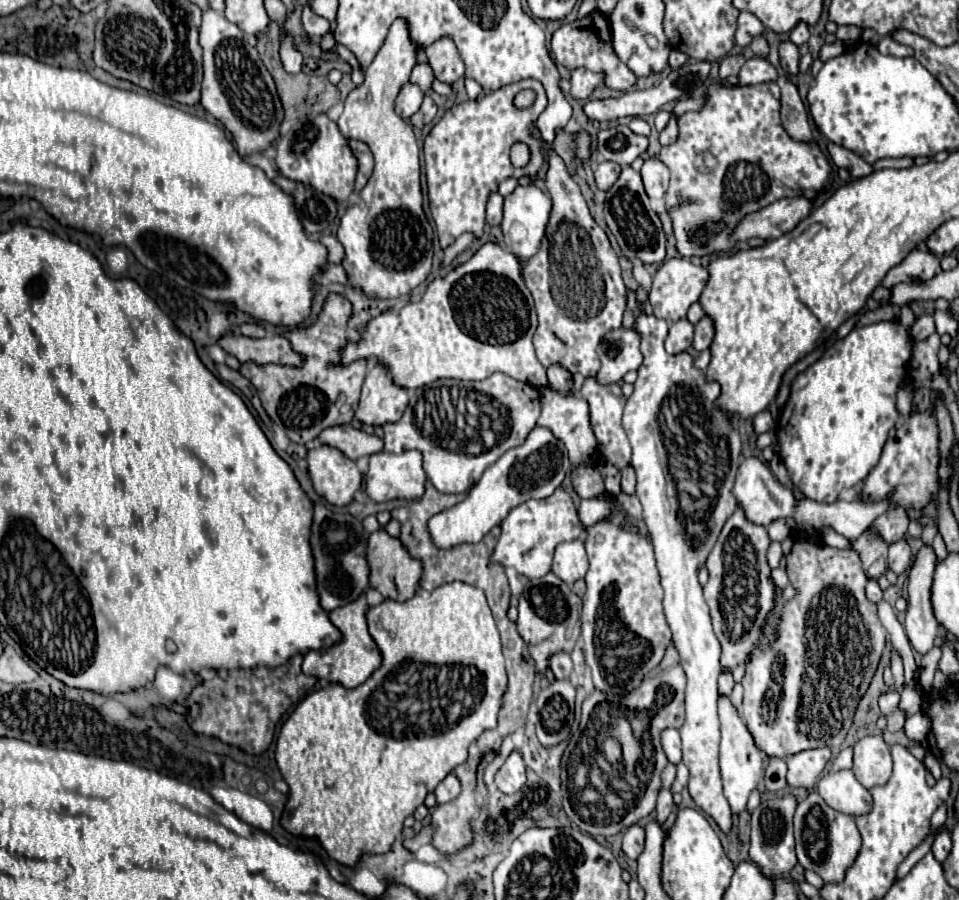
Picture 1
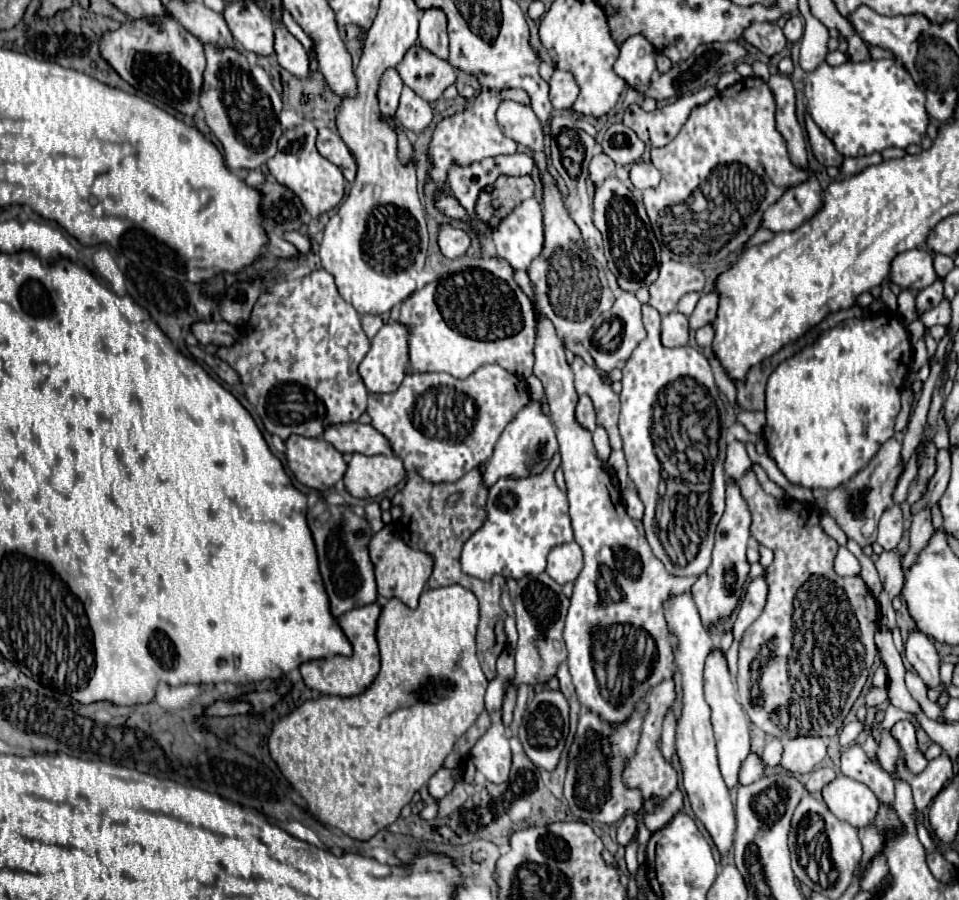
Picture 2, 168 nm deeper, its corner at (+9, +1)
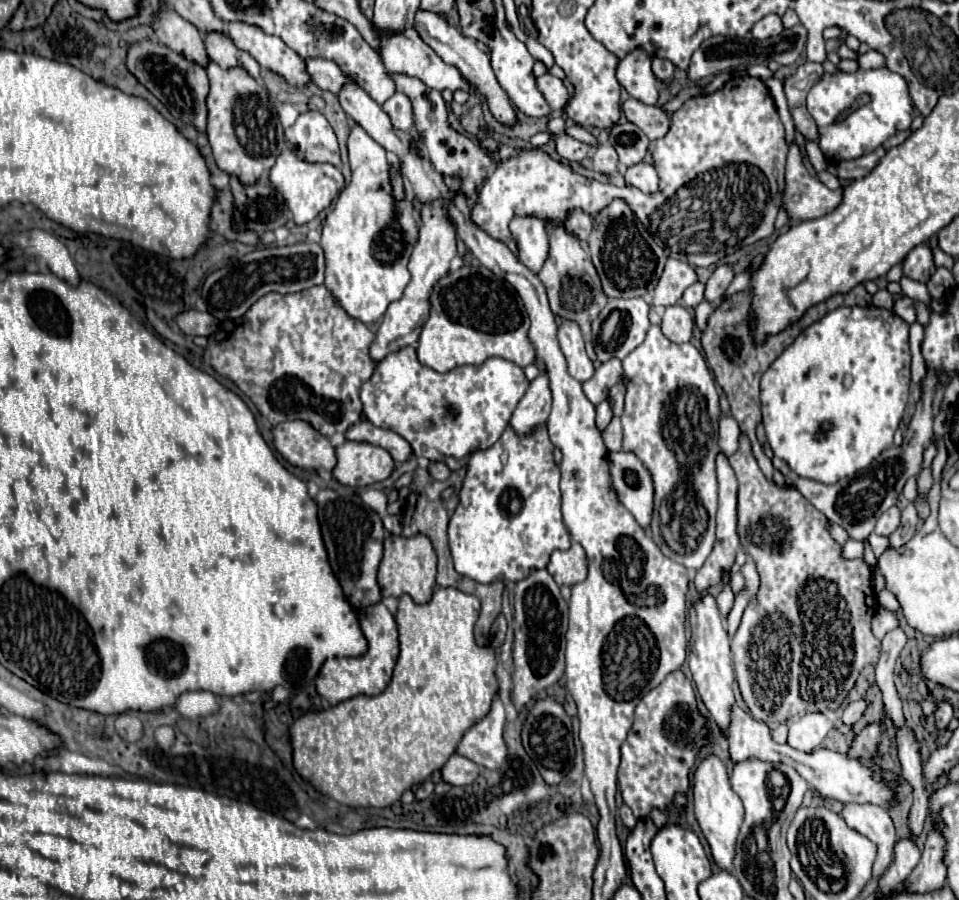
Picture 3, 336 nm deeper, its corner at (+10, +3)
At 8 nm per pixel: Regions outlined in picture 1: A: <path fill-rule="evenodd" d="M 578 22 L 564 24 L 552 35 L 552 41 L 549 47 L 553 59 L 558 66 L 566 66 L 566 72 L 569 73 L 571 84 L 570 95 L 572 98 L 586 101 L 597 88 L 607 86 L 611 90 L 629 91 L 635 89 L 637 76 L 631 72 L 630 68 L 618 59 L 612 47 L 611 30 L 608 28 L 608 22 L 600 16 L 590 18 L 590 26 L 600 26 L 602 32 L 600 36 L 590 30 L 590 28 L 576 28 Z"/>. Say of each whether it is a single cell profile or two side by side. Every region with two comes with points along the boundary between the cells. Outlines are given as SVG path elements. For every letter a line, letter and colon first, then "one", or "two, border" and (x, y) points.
A: two, border (569, 73), (576, 67), (581, 66), (593, 71), (600, 71), (605, 85)

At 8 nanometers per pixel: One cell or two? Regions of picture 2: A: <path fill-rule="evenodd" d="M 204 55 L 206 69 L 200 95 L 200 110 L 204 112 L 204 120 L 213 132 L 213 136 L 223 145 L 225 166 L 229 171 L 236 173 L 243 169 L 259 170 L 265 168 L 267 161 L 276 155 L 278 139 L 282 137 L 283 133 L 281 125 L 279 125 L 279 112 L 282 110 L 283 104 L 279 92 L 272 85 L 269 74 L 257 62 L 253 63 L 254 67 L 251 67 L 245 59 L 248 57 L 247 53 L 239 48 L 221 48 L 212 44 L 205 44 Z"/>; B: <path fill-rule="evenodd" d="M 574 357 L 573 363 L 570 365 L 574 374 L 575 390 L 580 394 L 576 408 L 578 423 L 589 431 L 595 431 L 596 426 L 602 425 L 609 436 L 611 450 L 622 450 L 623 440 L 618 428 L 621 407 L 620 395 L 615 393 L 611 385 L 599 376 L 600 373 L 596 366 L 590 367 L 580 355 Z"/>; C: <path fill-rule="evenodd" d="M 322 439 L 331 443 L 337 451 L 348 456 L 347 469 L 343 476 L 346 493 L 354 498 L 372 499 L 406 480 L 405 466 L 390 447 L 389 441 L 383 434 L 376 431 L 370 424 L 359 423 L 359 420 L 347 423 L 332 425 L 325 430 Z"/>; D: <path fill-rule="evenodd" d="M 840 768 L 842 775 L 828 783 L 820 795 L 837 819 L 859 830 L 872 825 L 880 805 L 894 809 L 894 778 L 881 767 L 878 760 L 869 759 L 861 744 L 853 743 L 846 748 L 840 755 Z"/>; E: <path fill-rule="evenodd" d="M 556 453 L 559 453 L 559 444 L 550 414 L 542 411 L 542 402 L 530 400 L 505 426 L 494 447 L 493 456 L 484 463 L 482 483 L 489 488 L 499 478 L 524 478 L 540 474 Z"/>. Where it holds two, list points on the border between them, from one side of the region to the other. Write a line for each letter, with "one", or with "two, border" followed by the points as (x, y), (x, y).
A: one
B: two, border (580, 394), (586, 394), (591, 399), (595, 410), (595, 421), (598, 424)
C: two, border (393, 454), (352, 452), (348, 456)
D: two, border (842, 775), (862, 782), (882, 804)
E: one

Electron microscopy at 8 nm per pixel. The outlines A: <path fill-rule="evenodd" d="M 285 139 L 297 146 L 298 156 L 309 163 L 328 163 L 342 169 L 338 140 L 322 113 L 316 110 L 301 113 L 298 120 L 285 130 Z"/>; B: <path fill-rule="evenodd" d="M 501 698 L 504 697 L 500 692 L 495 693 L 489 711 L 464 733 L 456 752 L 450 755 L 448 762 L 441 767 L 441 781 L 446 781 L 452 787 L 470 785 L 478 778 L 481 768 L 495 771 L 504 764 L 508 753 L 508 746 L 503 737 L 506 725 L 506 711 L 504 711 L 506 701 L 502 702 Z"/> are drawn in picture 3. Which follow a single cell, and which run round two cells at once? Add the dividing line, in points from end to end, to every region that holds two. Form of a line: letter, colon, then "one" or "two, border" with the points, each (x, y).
A: one
B: two, border (455, 752), (472, 760), (480, 768)

